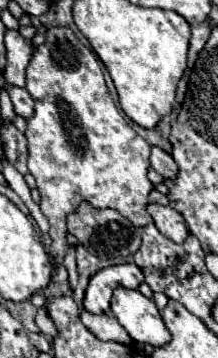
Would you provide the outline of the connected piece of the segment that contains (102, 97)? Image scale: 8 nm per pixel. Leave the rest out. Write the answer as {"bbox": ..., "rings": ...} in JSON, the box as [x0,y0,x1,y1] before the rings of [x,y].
{"bbox":[27,27,153,293],"rings":[[[49,27],[45,35],[45,43],[33,49],[31,63],[27,67],[27,91],[33,97],[35,113],[27,119],[27,143],[29,143],[29,173],[37,181],[37,189],[41,193],[41,211],[49,219],[49,237],[53,239],[49,247],[49,255],[53,257],[53,279],[57,285],[49,285],[53,293],[71,293],[69,287],[69,275],[63,265],[63,255],[67,249],[65,241],[65,219],[69,213],[77,211],[77,205],[81,201],[91,203],[97,209],[115,209],[123,217],[127,217],[135,227],[145,227],[153,223],[151,215],[145,211],[149,191],[153,189],[153,183],[147,179],[149,171],[149,155],[151,145],[141,139],[133,127],[125,121],[125,117],[119,113],[115,101],[109,95],[109,89],[105,85],[103,69],[93,51],[89,51],[77,35],[67,27]]]}

